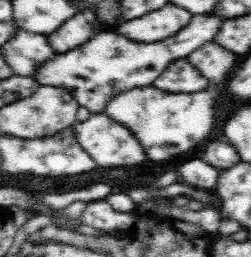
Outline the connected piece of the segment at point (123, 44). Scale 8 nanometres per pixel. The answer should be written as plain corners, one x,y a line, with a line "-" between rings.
194,16
191,20
184,30
172,35
172,38
164,38
162,42
152,44
128,42
124,36
112,34
112,29
96,34
92,40
78,46
76,50
56,54
48,62
44,62
36,70
35,79
42,86
68,88
71,93
74,92
79,106
94,113
104,112
106,105
118,94
130,92
132,88
152,85
170,62
186,58
190,52
194,52
194,48
200,48
204,42
210,42
222,26
222,20
214,16

